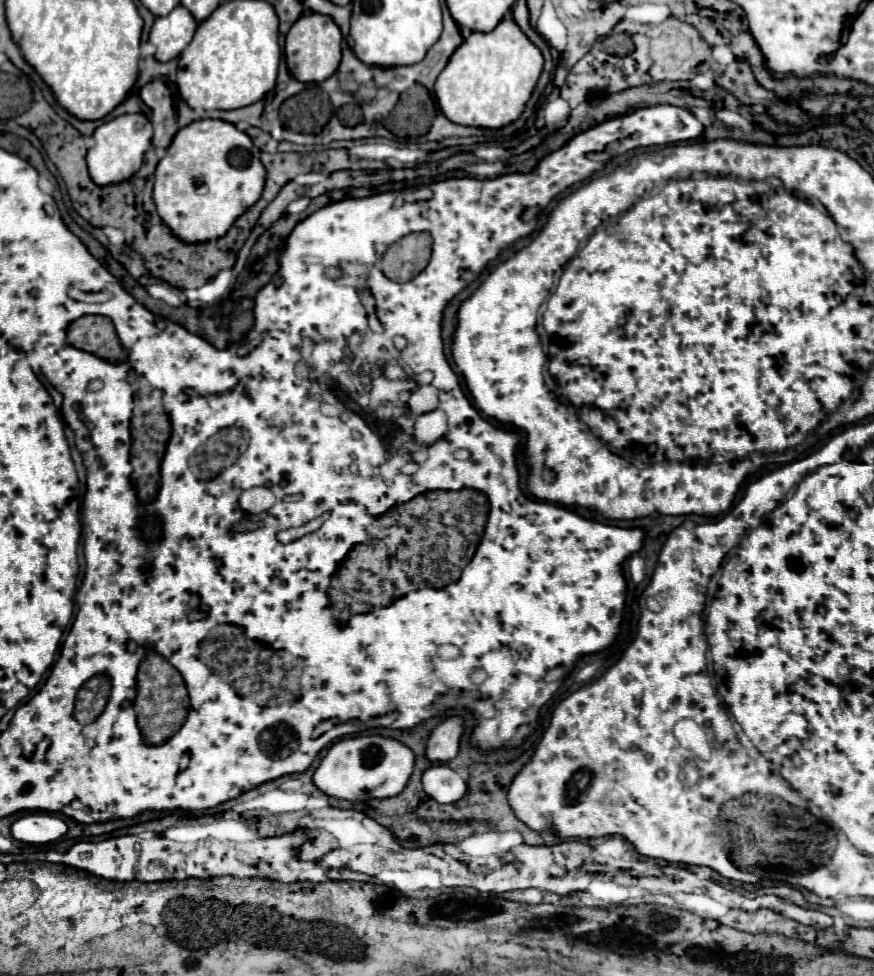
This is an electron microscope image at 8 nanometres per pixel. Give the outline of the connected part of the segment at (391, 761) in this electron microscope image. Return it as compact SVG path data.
M356 736L338 740L322 758L314 772L314 784L326 796L334 796L348 802L364 802L370 798L392 798L398 796L414 768L414 752L392 738L382 736Z

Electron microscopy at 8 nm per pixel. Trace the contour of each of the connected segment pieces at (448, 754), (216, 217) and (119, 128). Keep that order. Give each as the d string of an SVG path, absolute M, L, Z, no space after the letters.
M460 718L444 720L430 734L430 740L426 746L426 758L430 762L448 762L456 758L460 736L462 736L462 720Z
M198 120L174 136L166 156L160 160L154 182L154 204L164 224L170 226L172 234L182 238L182 242L212 242L214 238L222 238L222 234L226 234L230 226L258 202L264 182L266 168L260 162L260 152L256 154L256 146L244 132L224 120Z
M124 114L98 126L92 136L96 144L88 150L90 178L94 178L98 186L112 186L114 182L124 182L126 178L132 178L132 174L136 174L142 166L144 152L150 148L152 142L152 134L152 124L144 114Z

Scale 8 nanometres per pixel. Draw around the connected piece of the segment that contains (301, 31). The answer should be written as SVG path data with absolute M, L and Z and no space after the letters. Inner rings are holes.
M306 14L294 22L290 28L290 34L286 34L286 62L288 70L298 82L324 82L330 78L338 64L340 64L340 52L342 52L342 34L340 28L334 24L330 16L324 14Z

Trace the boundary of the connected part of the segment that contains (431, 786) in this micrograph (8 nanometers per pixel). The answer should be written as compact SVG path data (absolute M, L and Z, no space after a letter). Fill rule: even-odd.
M432 766L424 772L422 778L424 792L440 804L452 804L464 798L468 792L466 782L460 780L460 774L448 766ZM462 786L462 788L460 788Z

